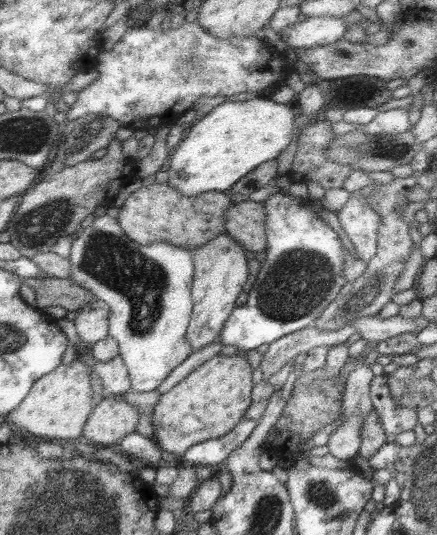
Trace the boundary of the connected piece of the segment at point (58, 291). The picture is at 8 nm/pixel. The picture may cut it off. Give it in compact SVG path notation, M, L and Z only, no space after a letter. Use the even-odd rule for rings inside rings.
M36 278L20 279L20 282L34 291L35 308L46 309L49 306L59 306L66 311L76 312L85 303L96 301L92 292L72 284L68 278L46 278L44 281Z

